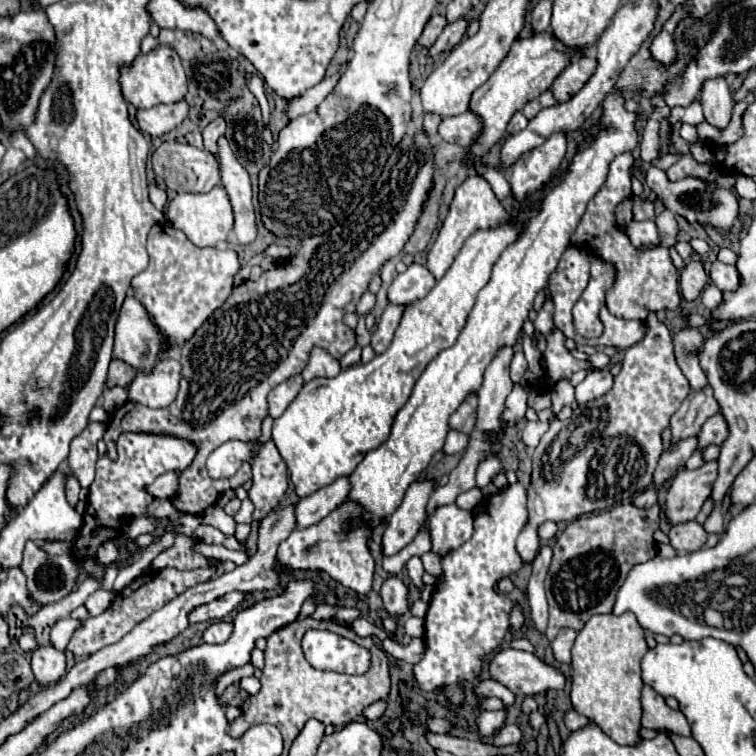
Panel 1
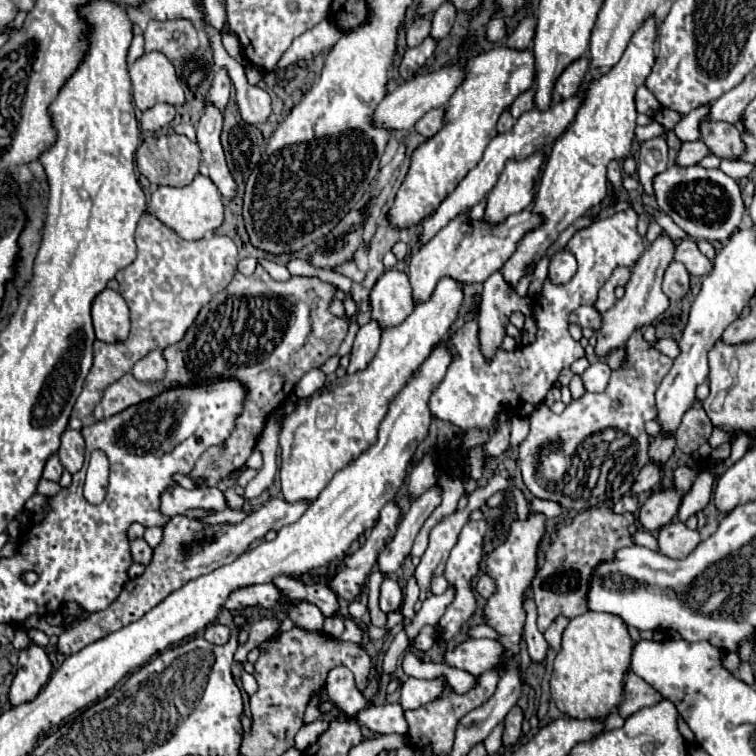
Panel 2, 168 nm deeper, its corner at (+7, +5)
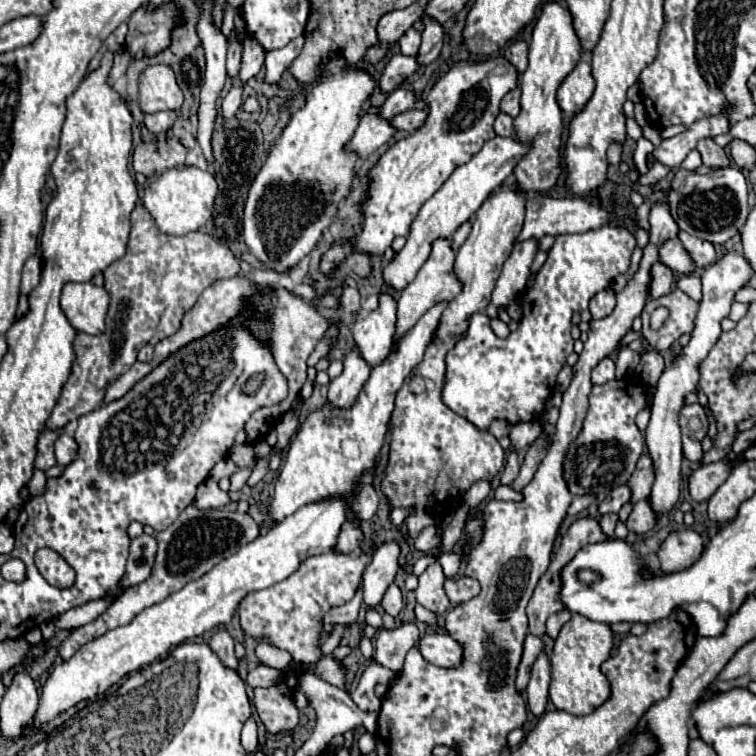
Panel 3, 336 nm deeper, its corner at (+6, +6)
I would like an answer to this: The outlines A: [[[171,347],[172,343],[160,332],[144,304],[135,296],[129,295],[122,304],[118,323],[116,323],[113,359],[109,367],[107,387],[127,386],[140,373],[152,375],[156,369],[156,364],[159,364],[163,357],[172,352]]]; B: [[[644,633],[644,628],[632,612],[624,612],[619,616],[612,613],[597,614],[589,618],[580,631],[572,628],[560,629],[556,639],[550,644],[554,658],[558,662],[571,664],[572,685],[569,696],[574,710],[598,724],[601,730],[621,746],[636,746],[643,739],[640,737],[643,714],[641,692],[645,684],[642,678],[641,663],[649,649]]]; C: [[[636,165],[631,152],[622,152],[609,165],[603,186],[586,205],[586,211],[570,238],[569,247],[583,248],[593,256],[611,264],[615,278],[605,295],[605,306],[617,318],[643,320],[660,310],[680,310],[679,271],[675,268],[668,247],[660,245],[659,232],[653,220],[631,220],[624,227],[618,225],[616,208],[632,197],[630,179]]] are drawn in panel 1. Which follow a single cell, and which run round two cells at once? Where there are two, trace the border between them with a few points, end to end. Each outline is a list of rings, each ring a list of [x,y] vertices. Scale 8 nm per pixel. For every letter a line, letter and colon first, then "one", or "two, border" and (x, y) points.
A: two, border (113, 359), (120, 359), (137, 373)
B: two, border (577, 631), (577, 636), (570, 651), (571, 663)
C: two, border (624, 227), (623, 230), (627, 237), (637, 247), (659, 245)

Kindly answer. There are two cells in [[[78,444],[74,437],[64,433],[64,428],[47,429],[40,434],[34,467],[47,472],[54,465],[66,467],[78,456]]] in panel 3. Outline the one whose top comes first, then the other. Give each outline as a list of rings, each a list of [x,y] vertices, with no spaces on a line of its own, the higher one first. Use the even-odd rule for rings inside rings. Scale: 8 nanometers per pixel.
[[[64,428],[55,430],[47,429],[40,434],[37,445],[37,456],[34,461],[34,467],[42,472],[47,472],[57,464],[55,458],[54,444],[60,434],[64,433]]]
[[[67,433],[60,434],[54,444],[57,465],[63,468],[74,462],[78,456],[78,448],[74,437]]]

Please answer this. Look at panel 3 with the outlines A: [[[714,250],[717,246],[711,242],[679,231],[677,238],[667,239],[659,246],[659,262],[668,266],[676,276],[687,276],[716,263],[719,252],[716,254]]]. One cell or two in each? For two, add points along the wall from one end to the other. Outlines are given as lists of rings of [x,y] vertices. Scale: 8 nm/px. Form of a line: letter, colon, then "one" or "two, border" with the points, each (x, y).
A: two, border (677, 237), (688, 253), (698, 268)

